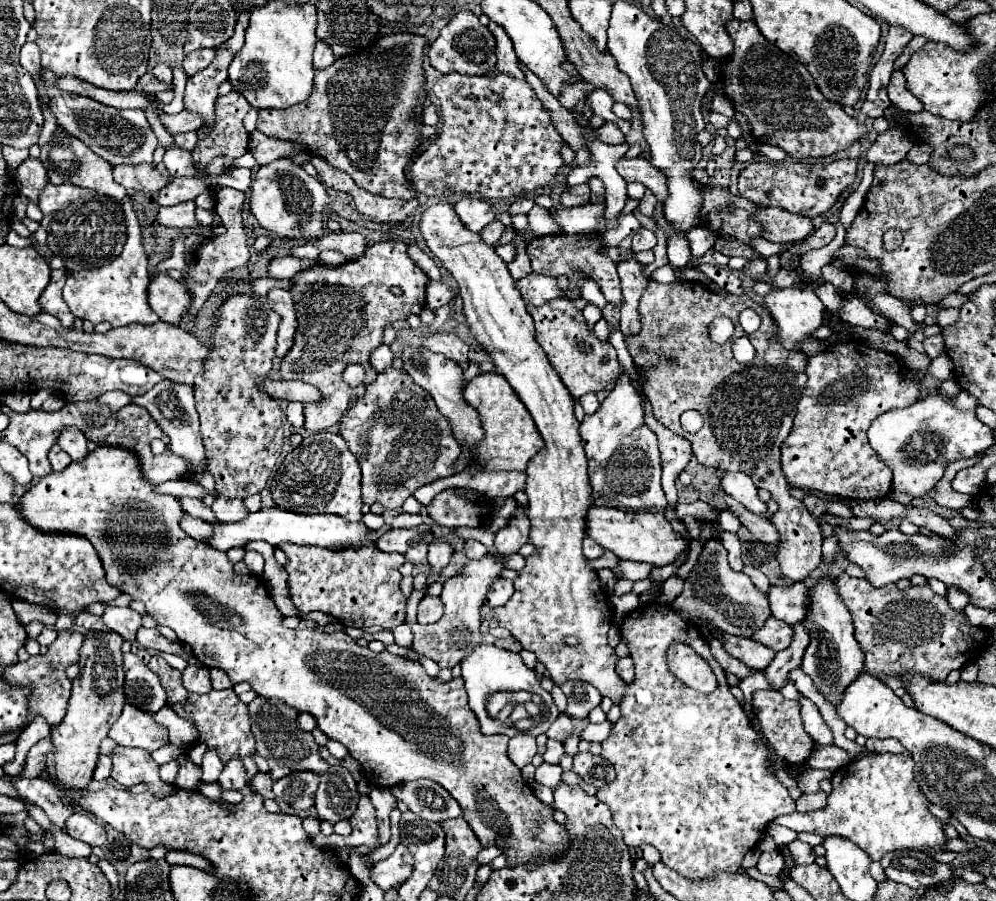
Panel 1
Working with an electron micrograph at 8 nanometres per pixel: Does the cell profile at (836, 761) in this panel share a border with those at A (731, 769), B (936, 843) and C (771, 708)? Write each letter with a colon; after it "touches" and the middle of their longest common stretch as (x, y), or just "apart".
A: apart
B: touches (841, 766)
C: touches (811, 753)

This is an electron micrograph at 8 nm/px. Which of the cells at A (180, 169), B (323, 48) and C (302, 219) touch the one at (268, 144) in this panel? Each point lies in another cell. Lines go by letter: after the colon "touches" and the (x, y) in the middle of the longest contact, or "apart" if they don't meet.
A: apart
B: apart
C: touches (274, 160)

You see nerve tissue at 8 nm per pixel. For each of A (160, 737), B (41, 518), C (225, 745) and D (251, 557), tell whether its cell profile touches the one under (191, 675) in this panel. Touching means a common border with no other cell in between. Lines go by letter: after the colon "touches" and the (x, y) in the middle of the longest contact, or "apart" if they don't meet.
A: apart
B: touches (200, 662)
C: touches (200, 693)
D: apart

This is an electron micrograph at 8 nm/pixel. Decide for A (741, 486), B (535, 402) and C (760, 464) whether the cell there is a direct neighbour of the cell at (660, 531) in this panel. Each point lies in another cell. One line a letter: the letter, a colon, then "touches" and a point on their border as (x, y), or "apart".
A: apart
B: touches (584, 520)
C: apart

